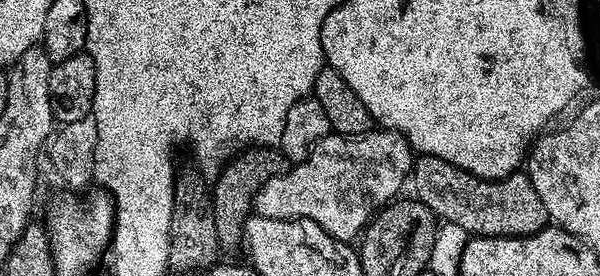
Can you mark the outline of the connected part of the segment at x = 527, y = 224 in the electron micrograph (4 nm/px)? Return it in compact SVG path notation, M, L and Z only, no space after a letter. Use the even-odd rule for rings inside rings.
M419 155L412 169L413 195L434 211L435 217L447 220L474 236L531 236L547 227L550 215L536 194L530 177L519 170L502 180L481 180L479 176L444 162L444 158Z

